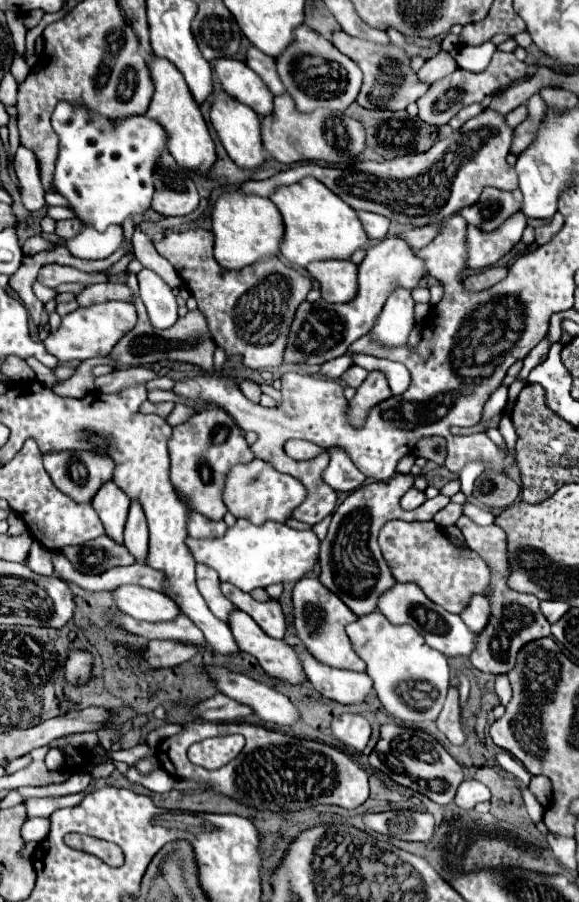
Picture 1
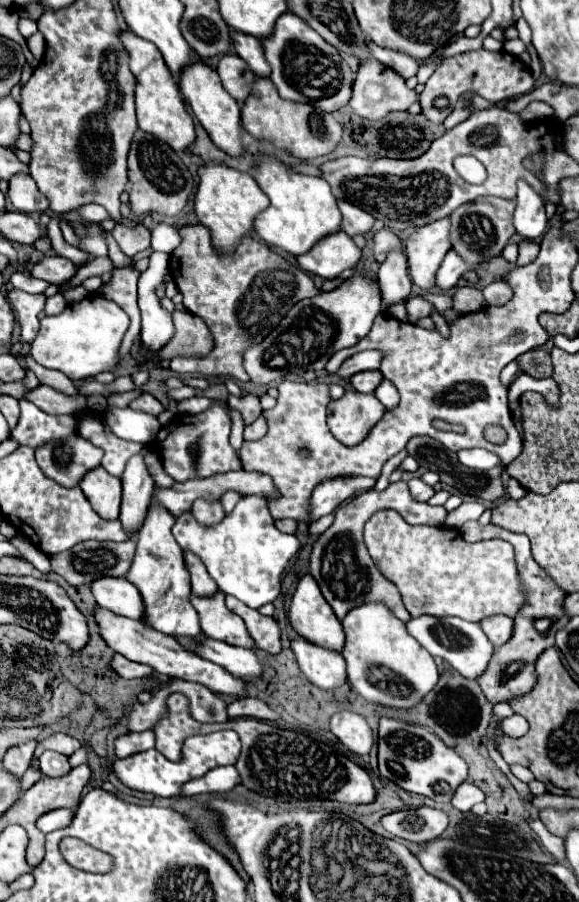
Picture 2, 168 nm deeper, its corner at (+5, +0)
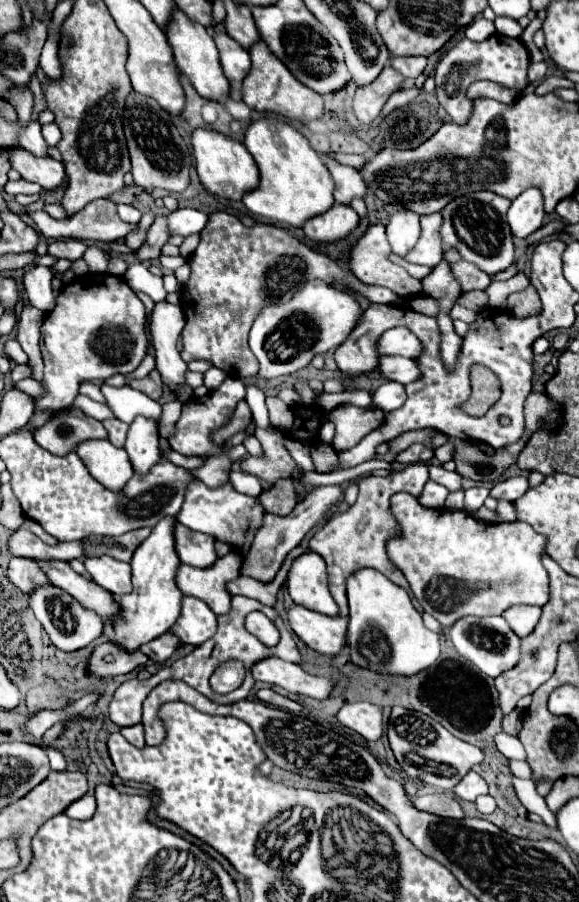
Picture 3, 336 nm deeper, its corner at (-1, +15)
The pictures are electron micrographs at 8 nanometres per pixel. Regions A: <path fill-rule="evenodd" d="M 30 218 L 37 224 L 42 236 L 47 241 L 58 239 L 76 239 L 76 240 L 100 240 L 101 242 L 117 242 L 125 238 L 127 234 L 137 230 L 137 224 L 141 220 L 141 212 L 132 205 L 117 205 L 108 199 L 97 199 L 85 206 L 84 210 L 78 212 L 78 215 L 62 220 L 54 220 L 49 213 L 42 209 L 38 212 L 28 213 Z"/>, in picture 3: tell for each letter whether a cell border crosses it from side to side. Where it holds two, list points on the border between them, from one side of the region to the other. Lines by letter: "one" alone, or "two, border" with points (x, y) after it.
A: two, border (118, 205), (116, 207), (118, 215), (124, 221), (136, 224)

